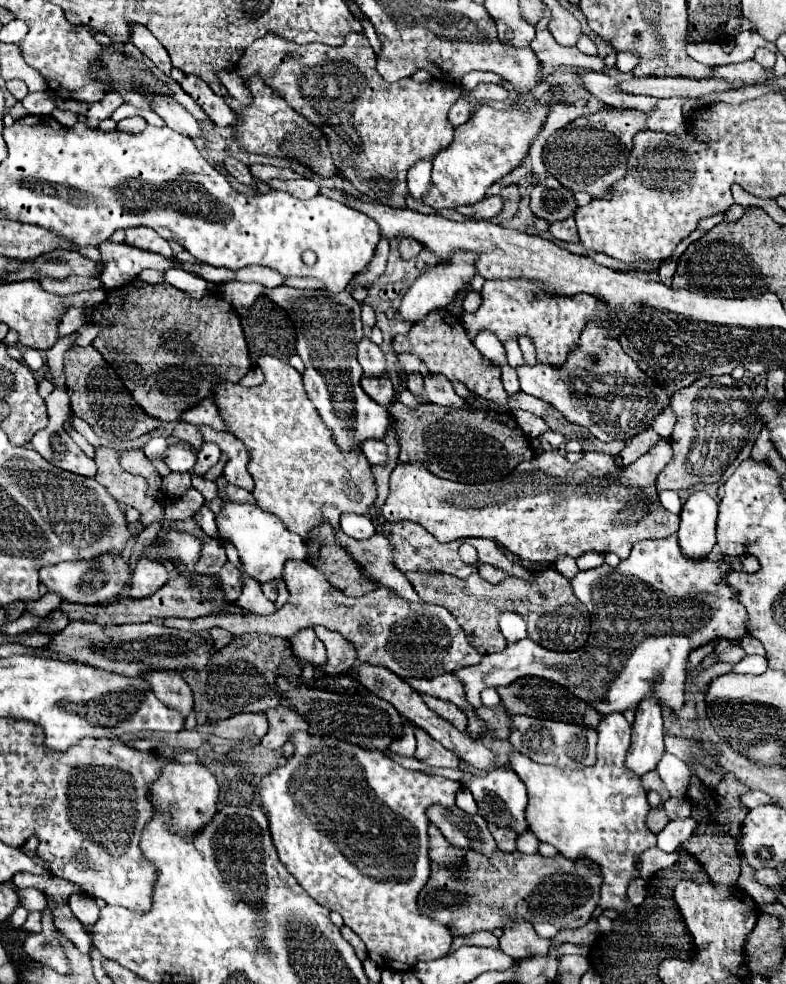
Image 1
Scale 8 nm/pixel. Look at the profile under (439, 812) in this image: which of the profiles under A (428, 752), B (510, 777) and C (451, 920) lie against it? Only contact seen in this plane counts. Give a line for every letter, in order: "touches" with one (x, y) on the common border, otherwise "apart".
A: apart
B: touches (482, 817)
C: touches (482, 852)

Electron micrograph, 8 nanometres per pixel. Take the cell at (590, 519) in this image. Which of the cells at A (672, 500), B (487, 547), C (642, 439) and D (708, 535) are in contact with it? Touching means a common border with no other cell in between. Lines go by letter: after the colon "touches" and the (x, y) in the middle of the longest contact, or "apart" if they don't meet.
A: touches (664, 505)
B: touches (488, 538)
C: touches (637, 458)
D: touches (679, 524)

